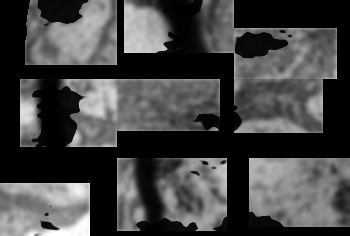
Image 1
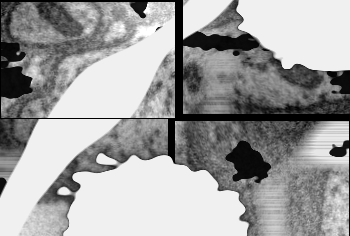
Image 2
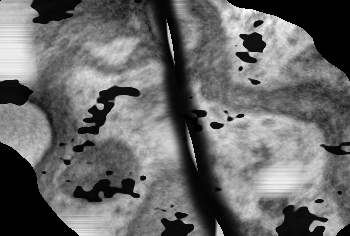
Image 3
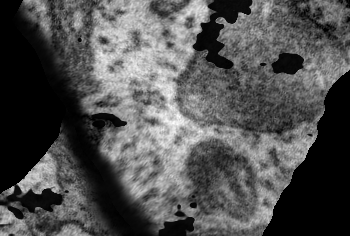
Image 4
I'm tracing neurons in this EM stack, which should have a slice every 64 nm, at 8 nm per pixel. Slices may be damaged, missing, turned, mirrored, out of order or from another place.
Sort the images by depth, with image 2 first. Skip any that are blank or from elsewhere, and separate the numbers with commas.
2, 4, 3, 1

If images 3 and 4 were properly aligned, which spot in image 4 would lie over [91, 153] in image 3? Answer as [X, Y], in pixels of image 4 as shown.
[206, 193]

